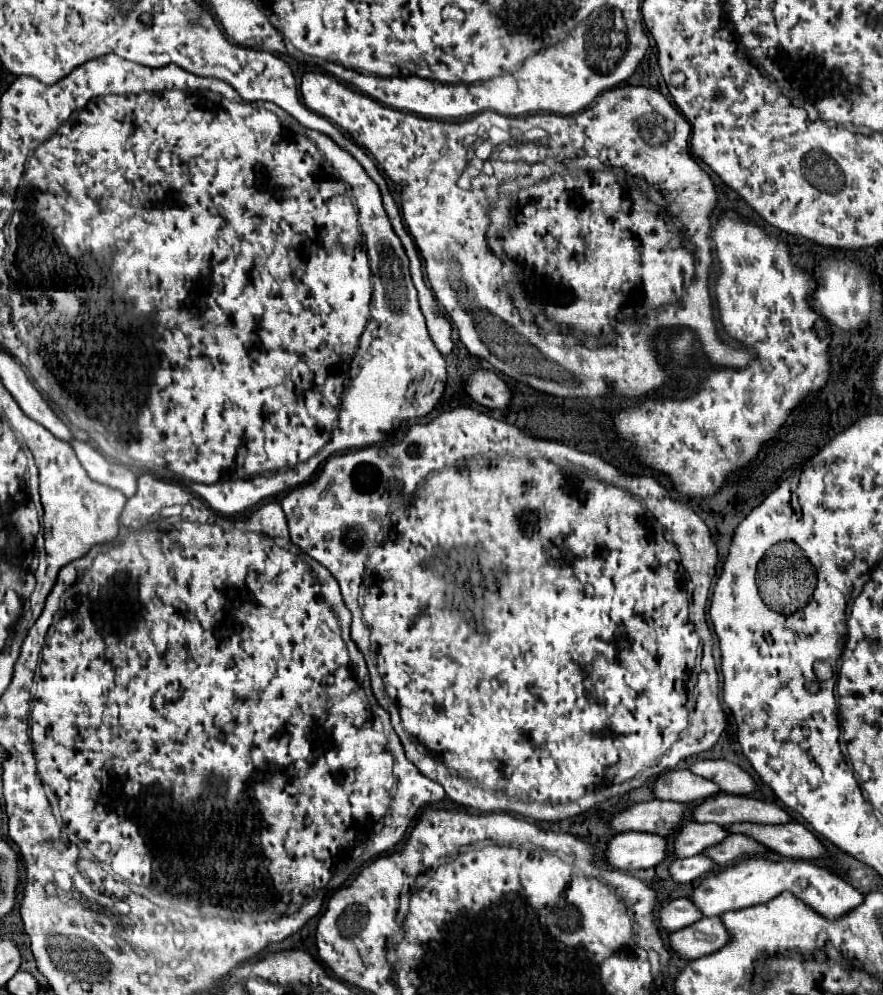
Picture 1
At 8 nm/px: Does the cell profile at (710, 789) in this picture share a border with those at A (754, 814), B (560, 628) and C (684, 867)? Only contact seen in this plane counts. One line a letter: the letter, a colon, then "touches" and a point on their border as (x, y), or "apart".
A: touches (709, 797)
B: touches (665, 770)
C: apart

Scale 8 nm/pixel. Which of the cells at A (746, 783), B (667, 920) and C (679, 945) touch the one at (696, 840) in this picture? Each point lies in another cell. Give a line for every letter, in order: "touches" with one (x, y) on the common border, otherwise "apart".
A: apart
B: apart
C: apart

